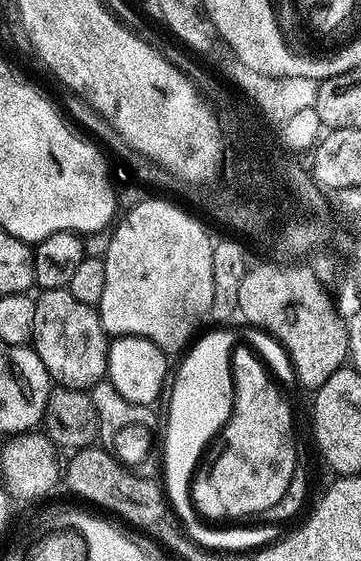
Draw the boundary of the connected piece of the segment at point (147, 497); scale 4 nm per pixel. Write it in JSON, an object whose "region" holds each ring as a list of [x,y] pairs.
{"region":[[[100,445],[79,448],[72,460],[67,460],[62,471],[62,487],[72,495],[113,511],[120,519],[133,523],[136,527],[152,527],[166,515],[166,492],[159,482],[156,483],[135,470],[129,469],[115,458],[111,451]]]}

